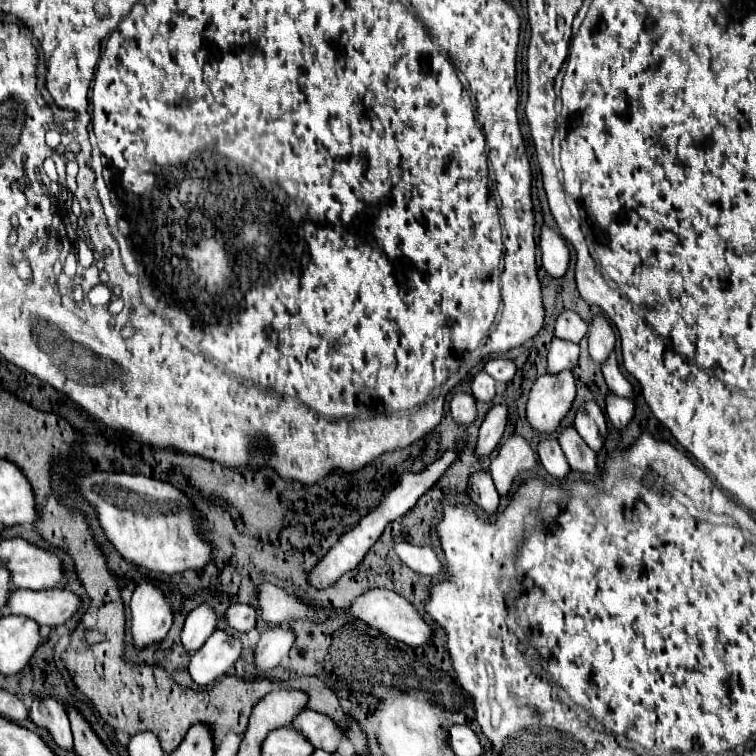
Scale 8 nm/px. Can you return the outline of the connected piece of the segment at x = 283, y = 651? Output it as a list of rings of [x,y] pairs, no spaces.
[[[283,628],[265,630],[255,648],[255,668],[263,672],[277,668],[283,662],[283,658],[289,654],[293,638],[295,634],[285,632]]]

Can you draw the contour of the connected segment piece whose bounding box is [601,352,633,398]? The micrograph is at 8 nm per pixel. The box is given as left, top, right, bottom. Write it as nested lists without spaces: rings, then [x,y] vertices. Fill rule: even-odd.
[[[615,352],[609,354],[609,358],[603,362],[601,366],[601,372],[603,372],[603,378],[609,386],[611,392],[615,392],[617,396],[625,396],[625,398],[633,398],[633,386],[625,380],[625,376],[621,374],[619,366],[617,366],[617,356]]]

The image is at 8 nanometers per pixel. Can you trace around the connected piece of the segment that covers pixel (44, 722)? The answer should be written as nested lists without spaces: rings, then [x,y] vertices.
[[[43,698],[43,700],[33,700],[29,718],[35,722],[35,726],[41,726],[47,730],[49,738],[53,744],[65,752],[73,752],[73,738],[71,738],[71,728],[69,728],[69,718],[65,708],[53,700],[53,698]]]

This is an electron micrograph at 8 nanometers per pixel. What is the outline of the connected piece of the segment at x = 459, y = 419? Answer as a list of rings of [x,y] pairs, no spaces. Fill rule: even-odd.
[[[455,394],[449,402],[449,410],[451,410],[451,416],[457,424],[463,424],[463,426],[469,426],[473,424],[475,416],[477,416],[477,410],[475,410],[475,398],[471,394]]]

